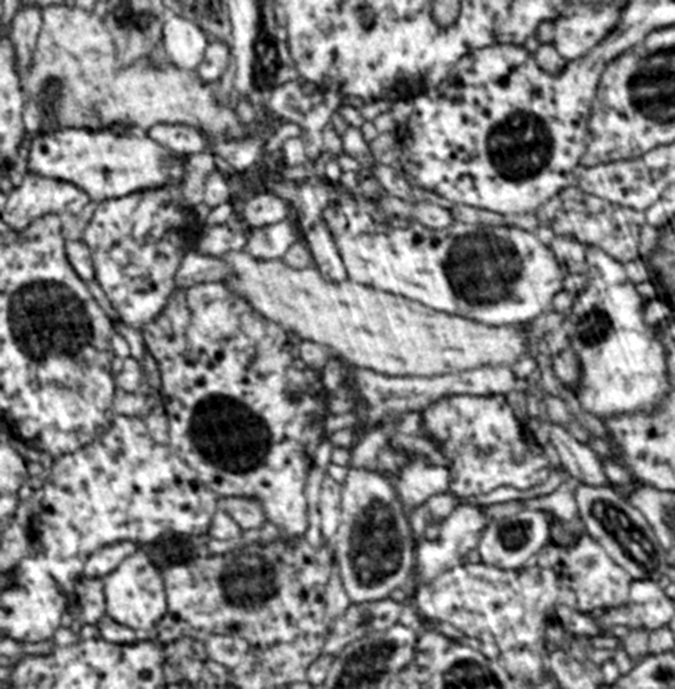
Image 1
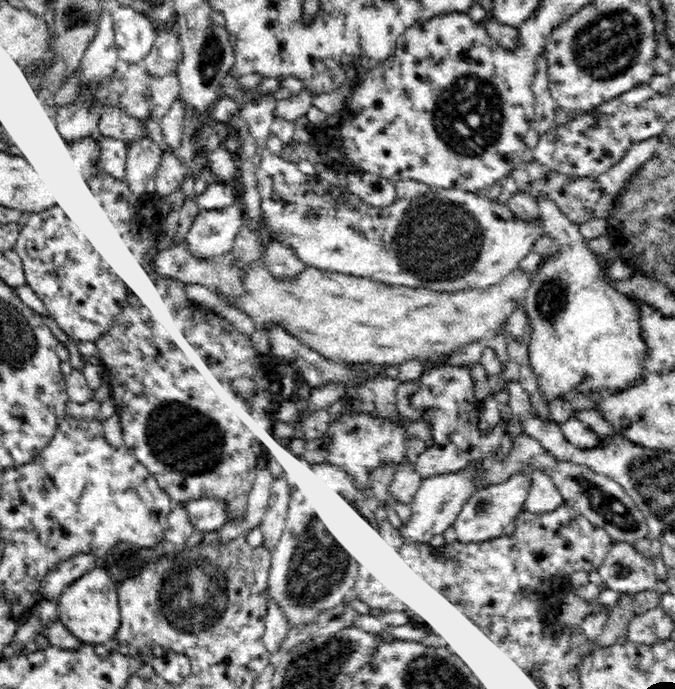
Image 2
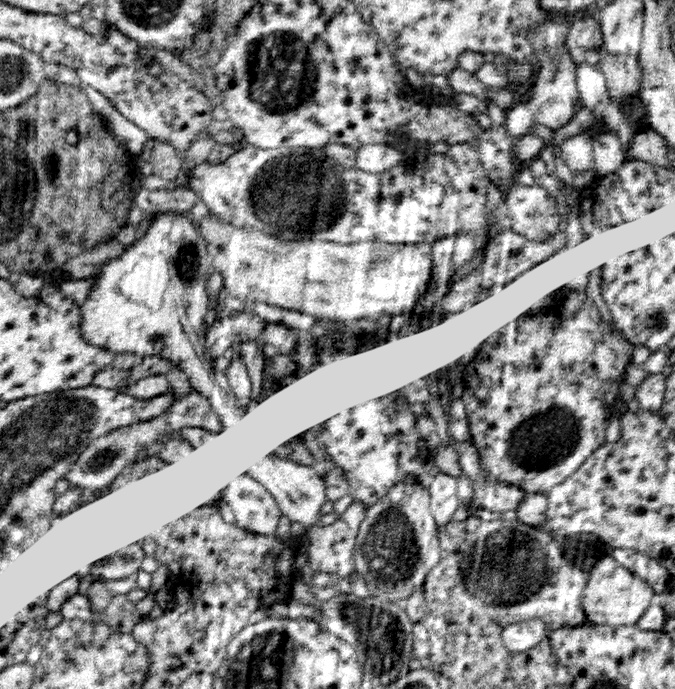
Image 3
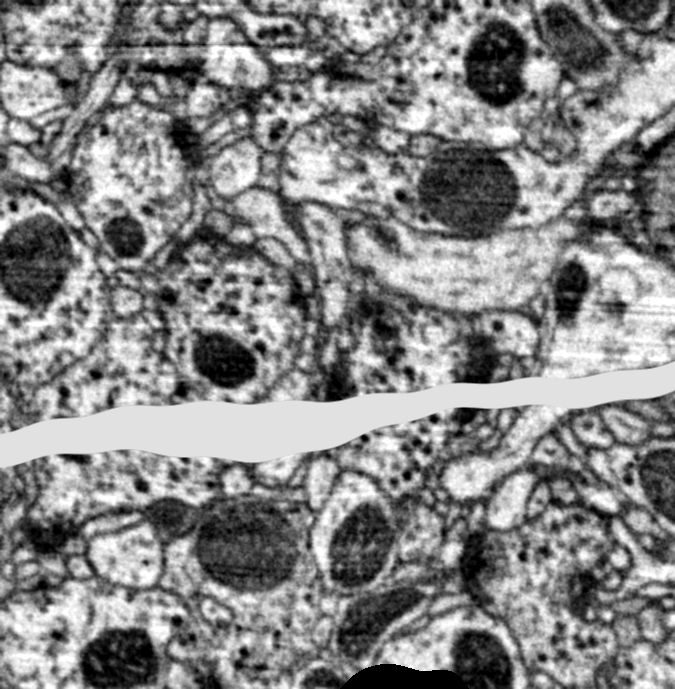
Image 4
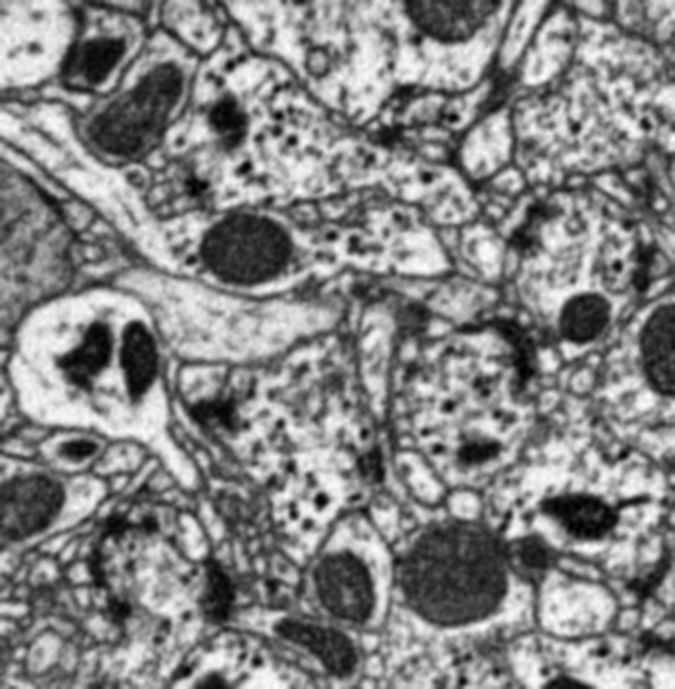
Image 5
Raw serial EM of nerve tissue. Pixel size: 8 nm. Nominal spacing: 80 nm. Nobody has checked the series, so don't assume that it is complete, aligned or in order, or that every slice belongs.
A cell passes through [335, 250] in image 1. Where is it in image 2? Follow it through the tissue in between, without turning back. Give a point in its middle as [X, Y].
[279, 259]

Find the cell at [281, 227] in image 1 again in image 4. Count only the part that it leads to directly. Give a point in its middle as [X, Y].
[236, 168]

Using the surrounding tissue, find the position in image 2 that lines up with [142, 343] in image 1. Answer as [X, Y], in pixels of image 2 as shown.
[86, 350]

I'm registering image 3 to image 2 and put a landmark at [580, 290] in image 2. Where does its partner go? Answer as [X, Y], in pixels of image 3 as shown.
[161, 247]

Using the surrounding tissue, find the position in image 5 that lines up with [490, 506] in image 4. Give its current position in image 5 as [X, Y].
[214, 535]

